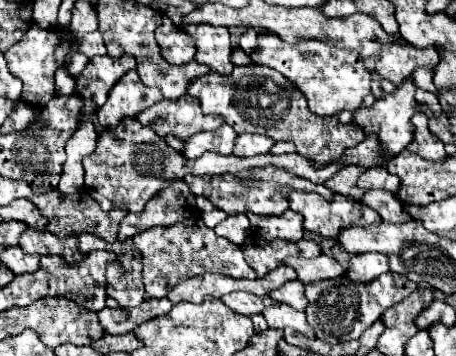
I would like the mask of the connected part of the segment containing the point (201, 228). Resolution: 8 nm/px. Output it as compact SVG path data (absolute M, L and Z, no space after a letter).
M184 220L174 226L154 226L132 238L134 246L142 254L142 282L150 298L164 298L180 280L200 276L206 272L226 274L232 278L256 278L256 272L248 266L240 246L214 234L202 220Z

